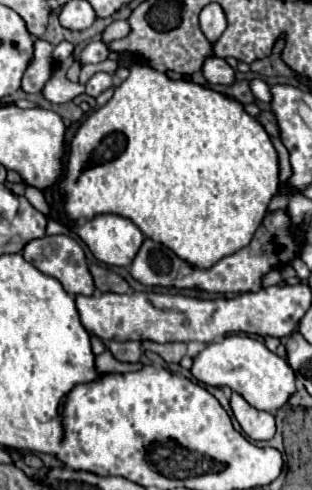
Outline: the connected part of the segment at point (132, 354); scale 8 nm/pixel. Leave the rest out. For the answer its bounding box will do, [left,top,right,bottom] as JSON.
[109,341,141,363]

